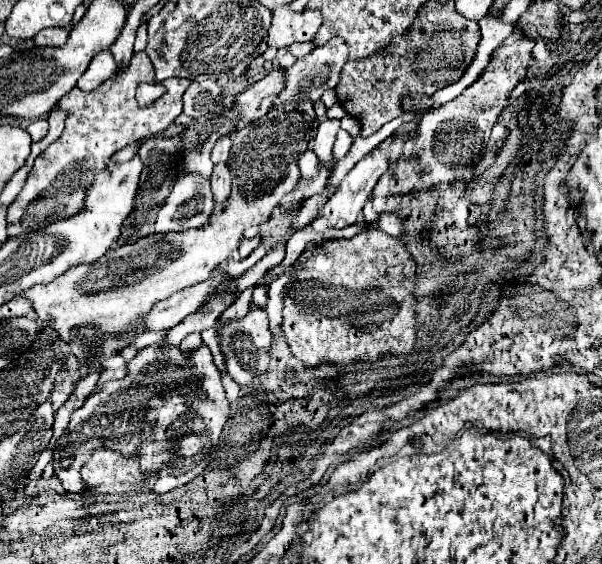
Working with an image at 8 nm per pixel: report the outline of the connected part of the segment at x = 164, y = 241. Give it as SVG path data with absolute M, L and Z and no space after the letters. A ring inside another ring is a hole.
M295 99L283 109L281 105L275 105L263 119L235 133L227 161L233 177L231 197L225 211L217 217L209 217L203 227L181 233L155 233L135 243L117 245L103 255L103 259L71 267L51 283L35 285L25 291L25 297L37 311L39 321L51 323L59 337L67 341L65 345L71 349L71 355L88 367L88 375L78 381L69 400L57 410L50 444L29 471L28 482L41 477L53 460L53 447L67 429L70 415L97 391L99 365L105 359L120 354L125 343L131 343L141 333L141 325L145 323L143 315L147 315L157 301L167 299L175 291L209 279L213 269L239 247L243 231L251 225L261 225L267 221L284 194L295 188L300 178L297 161L311 139L307 115L315 115L313 103L305 105L305 101ZM279 165L281 169L277 171ZM283 166L286 166L286 170Z

